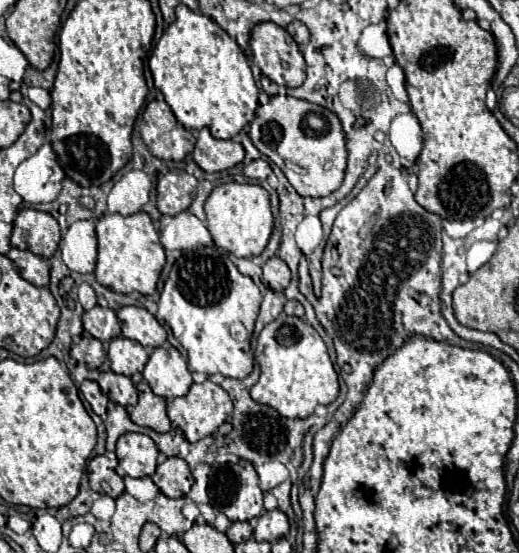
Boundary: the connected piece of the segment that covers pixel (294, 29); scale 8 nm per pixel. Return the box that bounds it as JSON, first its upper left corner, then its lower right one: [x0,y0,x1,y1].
[286,20,310,46]

